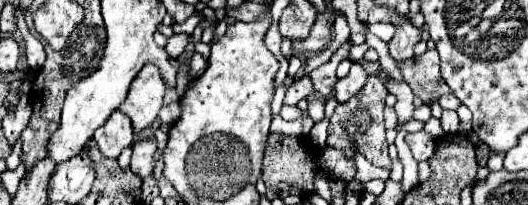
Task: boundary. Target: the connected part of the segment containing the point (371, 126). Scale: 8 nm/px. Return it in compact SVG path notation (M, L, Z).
M371 76L363 90L349 98L347 102L339 104L329 120L329 138L327 138L327 148L337 148L343 150L347 158L355 158L355 152L363 154L371 164L381 166L391 170L393 160L389 158L387 150L387 140L385 140L385 128L383 128L383 110L385 110L385 98L387 98L387 88L377 76Z

